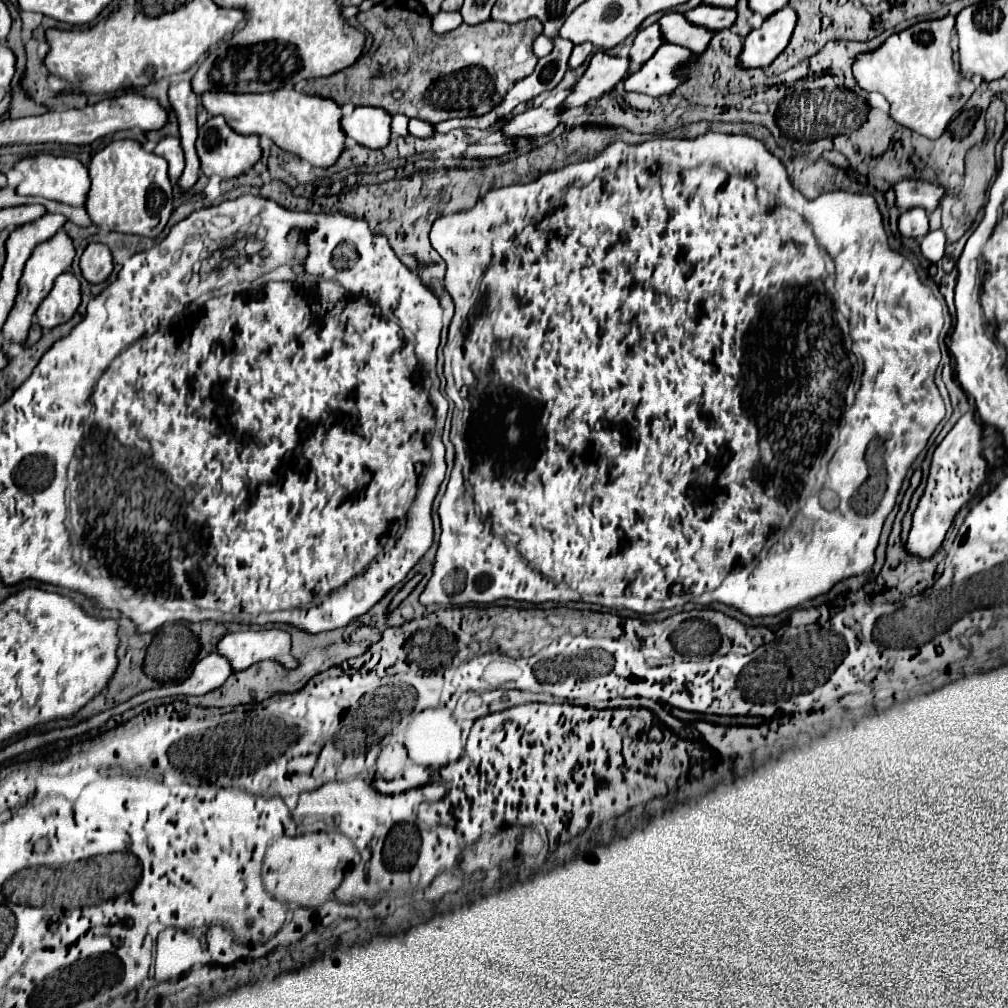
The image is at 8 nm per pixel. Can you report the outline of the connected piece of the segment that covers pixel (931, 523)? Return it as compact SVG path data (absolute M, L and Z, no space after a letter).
M967 412L965 416L959 418L953 430L943 438L943 442L935 448L927 488L913 514L913 528L907 540L907 550L911 554L921 556L921 558L933 556L933 552L941 546L945 532L953 524L953 518L959 512L959 508L967 504L973 498L975 490L985 482L987 462L983 460L981 450L983 450L981 448L981 426L975 422L975 414Z

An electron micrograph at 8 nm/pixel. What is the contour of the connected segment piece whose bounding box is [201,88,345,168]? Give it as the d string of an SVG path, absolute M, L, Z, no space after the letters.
M281 88L269 94L229 94L229 92L203 92L201 102L209 116L225 116L225 122L239 134L265 134L281 150L297 154L311 166L329 168L345 150L345 136L339 128L341 108L321 96L299 94L293 88Z

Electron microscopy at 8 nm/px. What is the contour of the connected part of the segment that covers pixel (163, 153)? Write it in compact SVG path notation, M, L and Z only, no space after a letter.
M163 138L157 148L155 154L165 158L169 164L169 178L175 182L179 180L179 176L183 174L185 168L185 158L183 158L183 148L179 144L179 138Z

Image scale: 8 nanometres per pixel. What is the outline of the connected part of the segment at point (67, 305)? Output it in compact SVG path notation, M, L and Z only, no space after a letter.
M63 272L55 280L55 286L49 292L49 296L37 308L37 318L41 328L51 330L71 320L79 304L81 304L79 280L73 276L73 272Z

